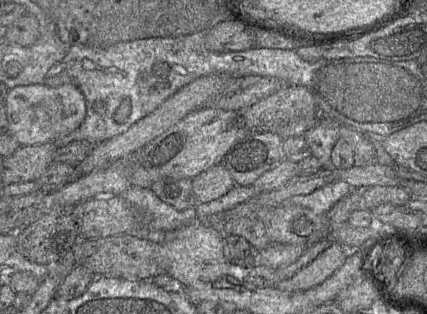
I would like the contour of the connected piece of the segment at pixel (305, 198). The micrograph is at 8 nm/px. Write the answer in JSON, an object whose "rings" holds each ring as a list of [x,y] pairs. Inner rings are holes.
{"rings":[[[334,181],[311,194],[296,195],[287,202],[307,208],[319,216],[326,216],[331,208],[352,191],[352,187],[344,181]]]}

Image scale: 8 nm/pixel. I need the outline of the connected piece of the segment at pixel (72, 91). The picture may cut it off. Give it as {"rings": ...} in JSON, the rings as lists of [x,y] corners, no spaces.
{"rings":[[[44,83],[17,86],[9,90],[6,100],[9,133],[21,146],[53,142],[76,130],[86,116],[86,100],[75,84],[51,87]]]}

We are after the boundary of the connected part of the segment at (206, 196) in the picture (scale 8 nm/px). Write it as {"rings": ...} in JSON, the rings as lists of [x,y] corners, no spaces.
{"rings":[[[216,165],[192,179],[197,203],[208,203],[226,195],[235,185],[230,173],[222,165]]]}

